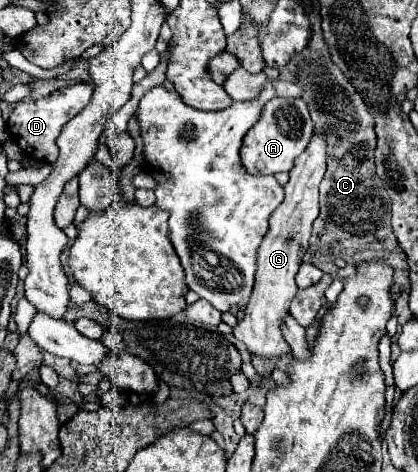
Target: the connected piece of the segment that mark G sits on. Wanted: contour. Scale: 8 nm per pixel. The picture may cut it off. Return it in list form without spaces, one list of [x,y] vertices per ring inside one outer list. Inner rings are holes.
[[[313,131],[307,149],[295,159],[295,167],[289,171],[289,181],[285,185],[285,199],[273,211],[269,219],[269,231],[257,249],[257,271],[255,287],[251,299],[245,307],[245,317],[233,327],[233,335],[247,345],[251,353],[271,357],[285,355],[289,347],[281,335],[279,323],[289,313],[289,303],[297,293],[295,273],[299,271],[301,259],[309,245],[311,225],[319,215],[319,183],[325,175],[325,151],[327,143],[321,131]]]

